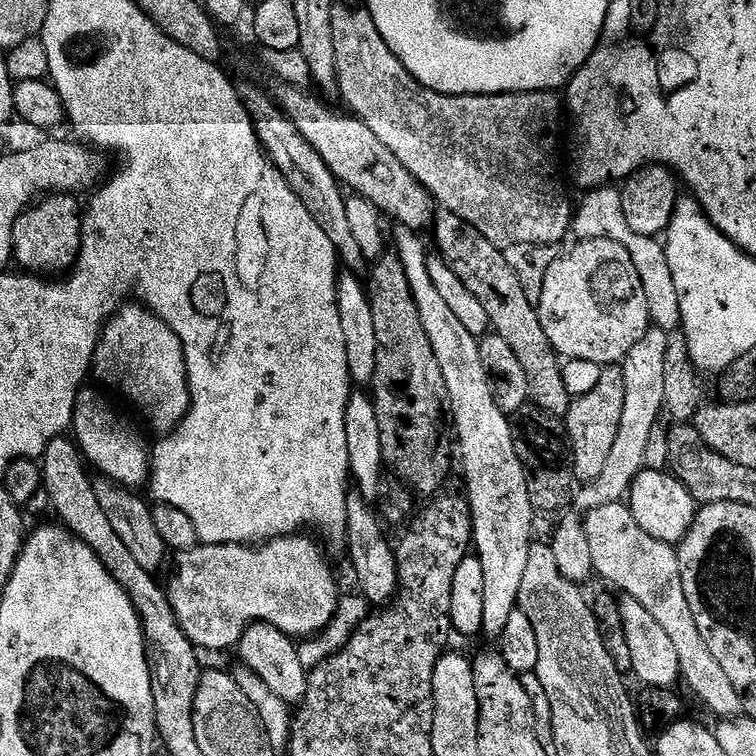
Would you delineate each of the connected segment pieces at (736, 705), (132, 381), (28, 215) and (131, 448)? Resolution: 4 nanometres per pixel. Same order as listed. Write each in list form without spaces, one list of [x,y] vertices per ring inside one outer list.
[[[624,502],[598,506],[583,517],[583,522],[586,538],[590,542],[590,558],[595,575],[621,588],[625,597],[639,602],[654,617],[654,622],[666,630],[670,642],[674,642],[674,650],[678,650],[683,683],[688,683],[689,690],[714,715],[720,716],[716,718],[739,717],[742,701],[738,690],[734,690],[734,682],[726,678],[726,670],[722,670],[713,649],[702,642],[690,602],[686,602],[677,549],[666,542],[658,542],[658,538],[650,538],[650,534],[646,534],[646,530],[634,522],[634,514]]]
[[[125,303],[104,325],[100,345],[92,359],[92,372],[104,380],[105,389],[120,388],[121,394],[144,411],[145,418],[160,434],[167,434],[183,422],[192,405],[182,342],[178,334],[143,303],[132,303]]]
[[[48,194],[24,209],[14,222],[12,254],[28,274],[64,274],[75,265],[82,242],[82,204],[72,194]]]
[[[81,387],[76,399],[76,409],[72,411],[71,435],[85,461],[93,469],[96,467],[101,477],[112,480],[115,484],[123,484],[125,488],[140,490],[150,480],[150,448],[144,445],[143,438],[112,409],[112,404],[103,396],[103,391],[95,392],[88,387]]]

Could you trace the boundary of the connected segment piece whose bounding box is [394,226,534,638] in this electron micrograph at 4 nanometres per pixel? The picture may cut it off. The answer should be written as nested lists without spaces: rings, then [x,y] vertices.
[[[403,226],[397,227],[396,230],[395,255],[400,257],[402,270],[406,270],[410,290],[414,290],[414,302],[418,302],[418,314],[422,317],[422,327],[426,330],[426,338],[430,338],[434,358],[438,358],[442,378],[446,378],[446,390],[450,390],[450,420],[454,425],[458,460],[459,463],[460,460],[464,463],[464,480],[468,483],[466,495],[472,511],[474,555],[482,562],[484,576],[483,635],[498,638],[506,630],[506,621],[510,618],[510,614],[518,611],[518,590],[522,590],[522,578],[526,574],[526,558],[530,558],[530,550],[534,543],[534,537],[532,537],[534,509],[530,502],[530,494],[526,490],[526,474],[518,458],[518,450],[514,450],[512,421],[505,412],[498,410],[498,402],[494,402],[486,366],[482,366],[480,340],[474,334],[470,334],[466,326],[462,326],[462,321],[451,312],[450,305],[442,299],[438,286],[434,286],[428,265],[430,252],[429,249],[424,249],[423,242],[416,237],[419,235],[413,229]]]

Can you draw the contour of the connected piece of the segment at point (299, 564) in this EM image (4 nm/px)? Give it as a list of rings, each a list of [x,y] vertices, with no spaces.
[[[308,534],[279,536],[263,544],[202,544],[188,552],[179,553],[176,573],[166,580],[166,591],[170,606],[197,649],[209,648],[212,652],[235,649],[242,634],[251,624],[269,624],[293,638],[311,638],[334,618],[342,589],[336,585],[336,576],[324,557],[324,552]]]

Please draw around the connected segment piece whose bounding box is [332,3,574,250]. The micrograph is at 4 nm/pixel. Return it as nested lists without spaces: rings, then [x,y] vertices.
[[[337,3],[332,10],[332,21],[334,22],[334,50],[336,51],[336,84],[339,96],[341,95],[348,103],[347,111],[366,126],[370,126],[370,130],[374,130],[375,136],[385,146],[390,146],[390,150],[394,150],[394,158],[398,158],[398,162],[402,162],[402,166],[406,166],[406,170],[410,170],[410,174],[414,174],[416,181],[431,194],[433,201],[443,211],[458,214],[458,218],[470,222],[470,226],[474,226],[502,250],[514,246],[518,242],[559,245],[559,240],[573,227],[574,204],[568,201],[563,186],[556,184],[556,135],[560,132],[560,104],[562,108],[562,100],[561,97],[560,100],[556,97],[559,95],[555,91],[503,92],[497,96],[438,94],[434,90],[422,86],[418,82],[418,78],[410,75],[406,66],[402,66],[402,62],[398,62],[394,50],[390,50],[390,46],[386,46],[382,34],[378,34],[378,26],[374,26],[374,18],[369,14],[367,7],[347,8],[346,5]]]

